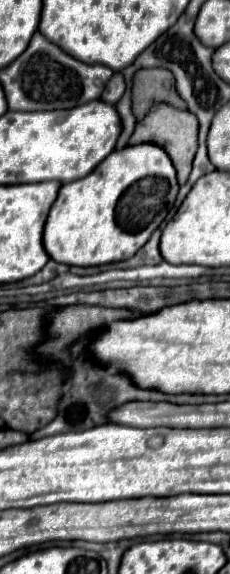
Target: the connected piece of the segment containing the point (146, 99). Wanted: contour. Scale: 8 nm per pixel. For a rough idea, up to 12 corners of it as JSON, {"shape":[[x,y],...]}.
{"shape":[[138,70],[132,86],[132,112],[142,120],[154,102],[180,110],[172,72]]}

